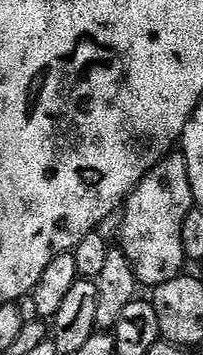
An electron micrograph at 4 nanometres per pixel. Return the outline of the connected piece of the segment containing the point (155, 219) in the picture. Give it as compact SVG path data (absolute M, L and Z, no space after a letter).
M148 171L131 189L126 197L127 209L123 212L123 225L119 228L119 236L123 253L127 255L127 261L135 272L135 279L140 285L148 284L154 286L163 284L180 271L179 260L181 261L181 236L177 231L177 216L175 220L175 196L167 185L167 180L159 172Z

